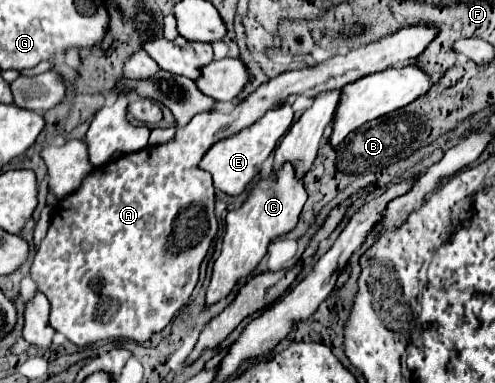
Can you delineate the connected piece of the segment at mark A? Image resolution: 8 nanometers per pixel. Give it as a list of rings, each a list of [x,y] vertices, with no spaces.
[[[410,25],[374,43],[354,47],[346,55],[336,55],[320,65],[282,73],[262,83],[230,113],[222,113],[218,109],[210,113],[198,113],[188,125],[178,127],[176,135],[168,143],[148,145],[142,151],[122,155],[88,173],[78,191],[58,201],[56,215],[50,219],[48,235],[42,239],[30,267],[30,275],[36,281],[38,291],[42,291],[50,301],[48,323],[54,327],[54,331],[62,333],[68,341],[80,347],[120,337],[144,343],[154,333],[160,333],[188,303],[188,297],[198,283],[200,263],[206,257],[210,243],[218,231],[218,221],[214,217],[216,197],[212,177],[210,173],[198,169],[202,155],[212,147],[212,143],[252,125],[268,109],[278,105],[292,105],[296,97],[314,97],[330,89],[342,89],[360,77],[414,59],[426,49],[426,45],[430,45],[436,35],[438,29],[432,25]]]

